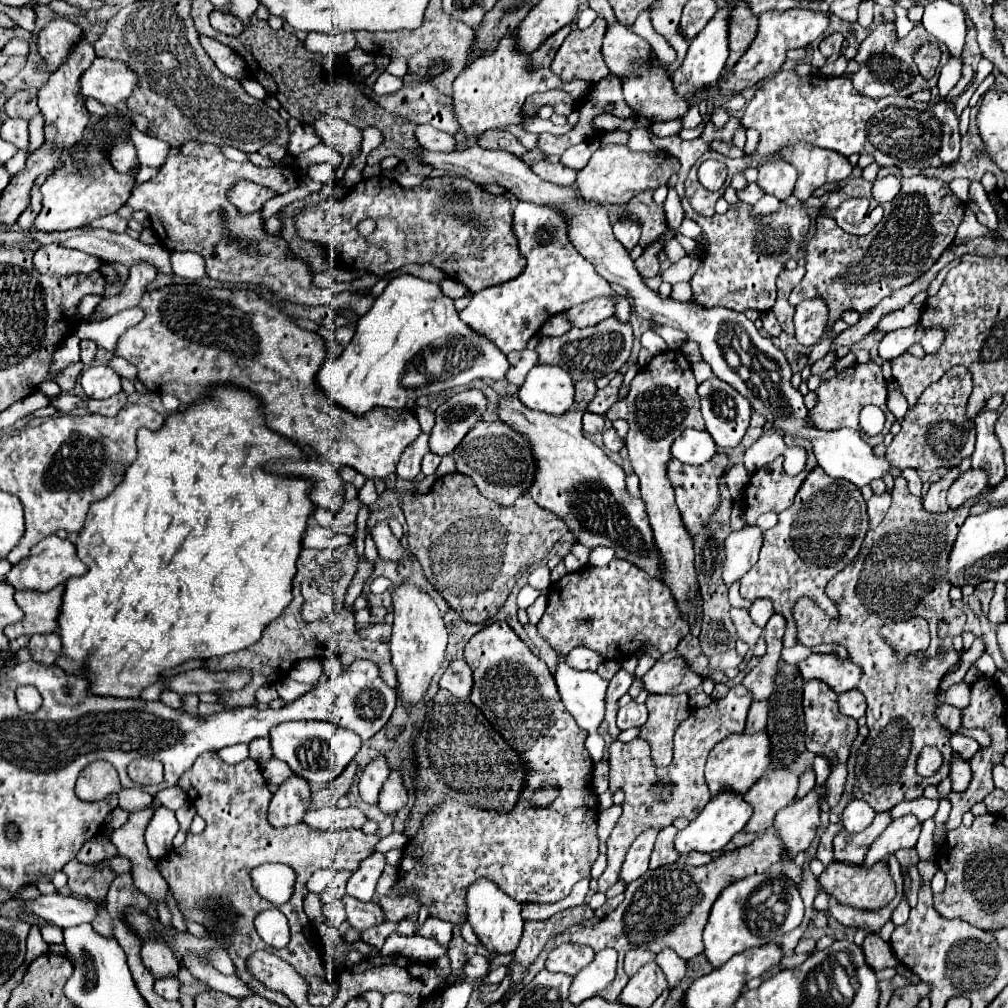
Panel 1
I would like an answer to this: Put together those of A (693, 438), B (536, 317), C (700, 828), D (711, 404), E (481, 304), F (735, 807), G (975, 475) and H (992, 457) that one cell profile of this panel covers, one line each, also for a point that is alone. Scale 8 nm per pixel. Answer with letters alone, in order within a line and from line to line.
A
B E
C F
D
G
H

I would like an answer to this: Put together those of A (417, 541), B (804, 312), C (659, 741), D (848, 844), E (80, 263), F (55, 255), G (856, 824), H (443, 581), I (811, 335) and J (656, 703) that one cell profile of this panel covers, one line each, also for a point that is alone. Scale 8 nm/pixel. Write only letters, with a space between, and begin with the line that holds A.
A H
B I
C J
D
E F
G

